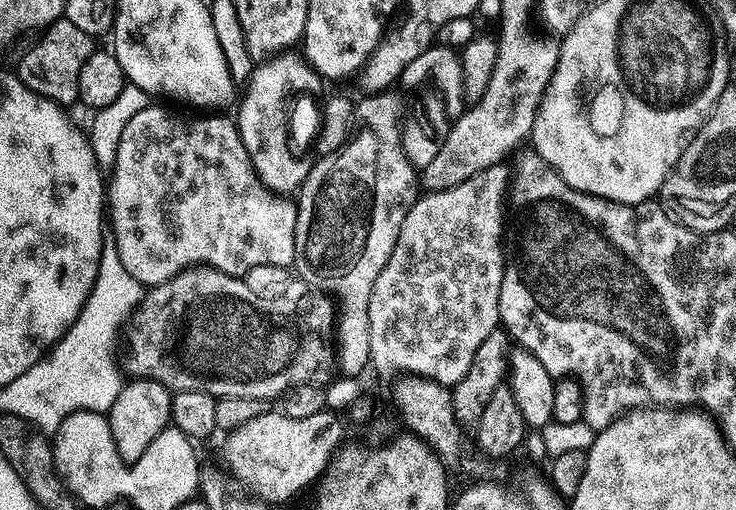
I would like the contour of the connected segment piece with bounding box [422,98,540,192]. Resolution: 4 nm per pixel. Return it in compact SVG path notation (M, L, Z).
M480 99L465 107L461 116L451 121L446 138L438 150L438 155L430 166L422 169L422 184L429 192L458 186L466 178L474 178L482 170L495 164L505 163L508 155L527 141L532 134L532 127L540 109L539 103L532 104L487 104L487 99Z

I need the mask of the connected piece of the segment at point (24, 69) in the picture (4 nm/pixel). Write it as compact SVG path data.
M63 18L54 21L39 33L40 41L20 60L18 75L20 81L30 90L42 94L55 104L69 106L80 99L78 77L82 74L82 66L94 50L94 38L86 34L86 30L78 30L74 22Z

